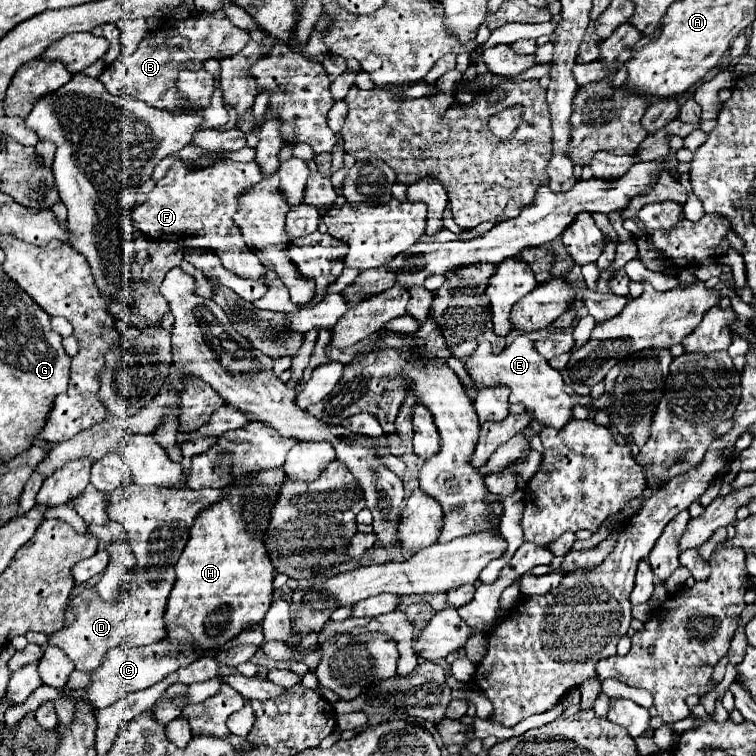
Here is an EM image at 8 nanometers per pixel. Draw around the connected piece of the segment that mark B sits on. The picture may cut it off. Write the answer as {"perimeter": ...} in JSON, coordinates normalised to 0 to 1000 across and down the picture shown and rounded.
{"perimeter":[[[255,15],[247,25],[229,30],[216,30],[210,38],[200,41],[187,57],[184,65],[149,83],[147,89],[139,89],[139,94],[128,102],[139,118],[147,126],[157,128],[176,128],[184,134],[192,134],[200,142],[216,144],[216,147],[239,147],[239,123],[234,123],[231,107],[237,91],[269,91],[269,83],[274,78],[300,78],[311,75],[331,54],[327,41],[311,36],[295,15],[271,17],[271,15]]]}

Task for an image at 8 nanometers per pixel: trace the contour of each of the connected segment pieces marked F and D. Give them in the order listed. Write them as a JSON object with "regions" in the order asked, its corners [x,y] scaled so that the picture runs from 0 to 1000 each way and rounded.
{"regions":[[[[234,210],[218,234],[208,239],[205,250],[194,258],[194,266],[179,274],[176,300],[197,316],[242,316],[247,329],[269,329],[290,337],[292,351],[306,361],[327,369],[345,369],[353,356],[324,324],[319,306],[308,292],[313,279],[313,261],[345,237],[351,237],[351,231],[345,229],[343,218],[337,218],[337,213],[313,216],[306,210],[290,210],[279,221],[261,224],[245,221]]],[[[168,639],[139,652],[139,660],[144,663],[144,684],[165,697],[171,718],[179,726],[179,755],[165,774],[160,774],[157,795],[152,798],[134,795],[126,776],[110,779],[94,795],[102,811],[99,821],[70,837],[65,851],[83,858],[99,877],[102,888],[123,888],[134,880],[134,874],[139,874],[139,864],[149,856],[187,856],[218,845],[221,829],[216,813],[221,806],[221,790],[231,774],[229,750],[245,726],[250,700],[263,676],[295,657],[298,647],[192,647],[179,639]]]]}

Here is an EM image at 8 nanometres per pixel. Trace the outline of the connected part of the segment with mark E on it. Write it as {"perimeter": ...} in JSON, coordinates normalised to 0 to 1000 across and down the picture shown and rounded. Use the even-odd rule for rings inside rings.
{"perimeter":[[[687,443],[676,456],[671,456],[663,467],[652,467],[647,454],[636,454],[626,470],[620,472],[620,478],[615,478],[615,488],[623,499],[626,515],[644,515],[644,512],[657,512],[657,509],[668,509],[676,515],[676,533],[692,533],[697,538],[697,544],[702,544],[708,549],[708,554],[718,557],[726,565],[742,567],[750,562],[750,557],[758,554],[755,549],[755,538],[758,533],[766,536],[779,536],[782,525],[774,522],[761,522],[758,512],[753,507],[745,504],[742,493],[737,488],[731,488],[705,459],[705,451],[694,443]]]}

